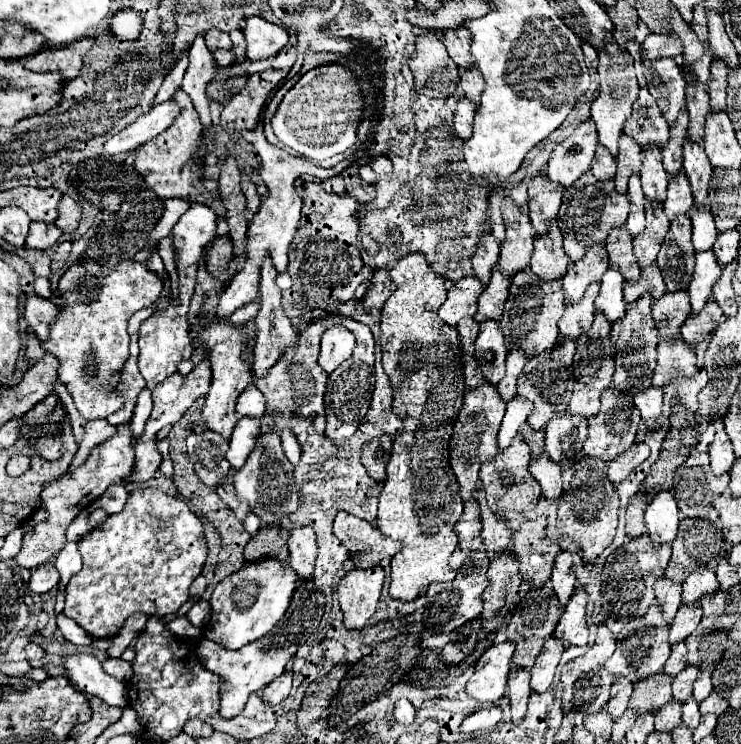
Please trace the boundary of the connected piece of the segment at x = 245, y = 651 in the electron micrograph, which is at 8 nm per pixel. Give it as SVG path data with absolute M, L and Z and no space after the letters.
M298 581L296 593L288 607L288 613L280 619L272 633L244 645L242 649L228 651L222 645L202 639L198 645L198 655L204 661L204 667L216 675L220 675L220 717L232 719L244 711L250 693L264 689L272 679L284 673L286 663L296 655L298 645L302 645L316 629L324 613L324 593L314 585L314 581Z

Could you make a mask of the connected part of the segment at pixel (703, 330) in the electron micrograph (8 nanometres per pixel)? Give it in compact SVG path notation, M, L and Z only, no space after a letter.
M708 299L708 305L704 305L704 309L696 315L690 315L682 329L680 329L680 337L688 343L688 345L696 345L698 341L702 341L708 333L712 333L718 325L722 317L722 309L720 305L716 305L716 301Z

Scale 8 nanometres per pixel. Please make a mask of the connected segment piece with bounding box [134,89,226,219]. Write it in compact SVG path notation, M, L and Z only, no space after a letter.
M182 89L174 95L174 101L182 107L182 115L164 133L160 133L152 141L138 147L134 167L144 177L148 187L158 193L158 197L162 197L162 199L178 197L178 199L188 199L190 203L204 203L204 205L212 207L212 211L218 215L218 219L224 219L226 209L224 209L220 191L218 189L208 191L204 187L202 165L196 165L196 159L194 159L196 149L200 145L200 139L204 135L204 127L198 119L198 113L194 111L194 105L192 105L190 97Z

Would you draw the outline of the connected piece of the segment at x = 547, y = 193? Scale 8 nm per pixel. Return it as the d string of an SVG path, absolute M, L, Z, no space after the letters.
M544 171L532 177L532 181L528 183L528 213L536 233L544 233L548 229L548 221L556 217L562 203L562 191L564 187L548 181Z

